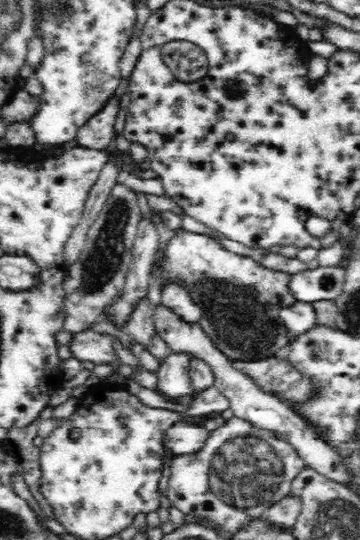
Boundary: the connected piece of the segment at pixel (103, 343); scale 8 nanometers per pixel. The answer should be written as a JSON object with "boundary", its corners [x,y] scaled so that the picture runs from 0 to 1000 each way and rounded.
{"boundary":[[[258,607],[231,609],[203,617],[186,644],[222,669],[244,667],[264,676],[297,674],[328,667],[308,626],[311,620],[278,617]]]}

